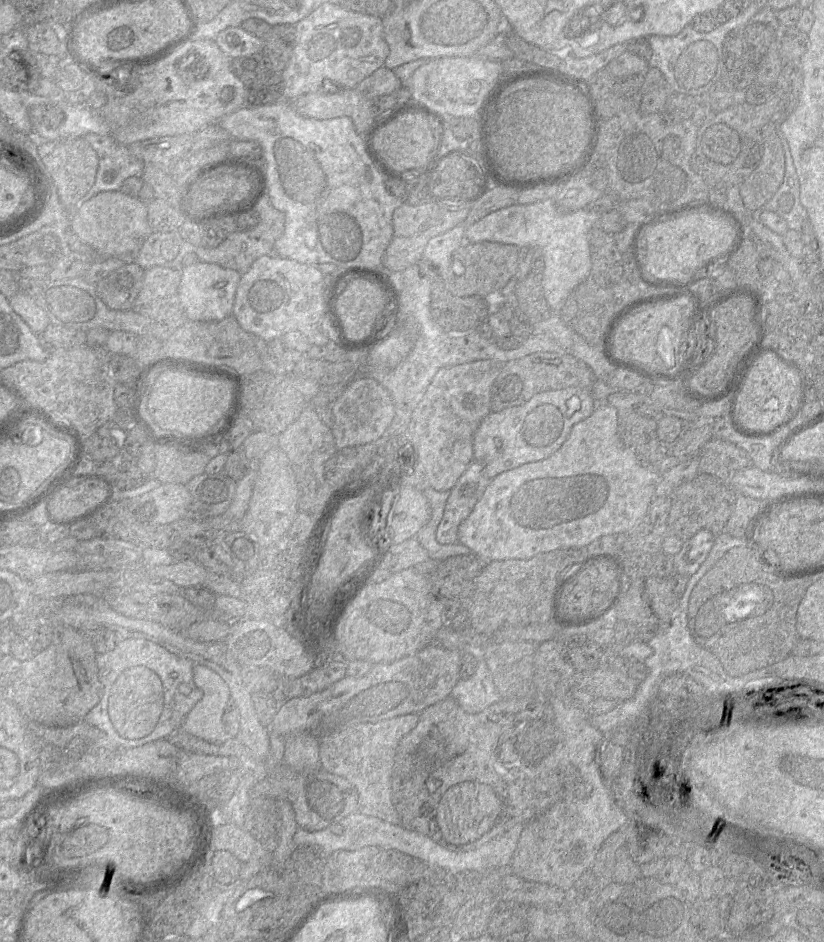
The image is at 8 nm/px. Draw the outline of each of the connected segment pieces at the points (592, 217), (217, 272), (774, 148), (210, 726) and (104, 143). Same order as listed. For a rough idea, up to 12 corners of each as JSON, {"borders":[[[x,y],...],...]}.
{"borders":[[[553,200],[513,204],[466,228],[464,243],[540,247],[542,288],[560,312],[591,276],[600,215]],[[197,261],[181,269],[188,321],[232,315],[241,274]],[[779,124],[761,132],[762,156],[740,184],[747,213],[760,210],[785,173]],[[194,665],[202,698],[179,730],[209,742],[230,739],[222,723],[230,700],[216,672]],[[111,135],[83,138],[97,153],[95,183],[80,204],[142,178],[144,163]]]}

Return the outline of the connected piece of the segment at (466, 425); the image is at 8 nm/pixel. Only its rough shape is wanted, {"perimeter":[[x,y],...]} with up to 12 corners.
{"perimeter":[[503,364],[440,369],[406,438],[429,485],[450,491],[474,460]]}

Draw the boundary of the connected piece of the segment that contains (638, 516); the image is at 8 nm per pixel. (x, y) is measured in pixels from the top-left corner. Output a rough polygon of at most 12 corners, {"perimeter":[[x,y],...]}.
{"perimeter":[[598,403],[491,479],[458,542],[526,560],[631,534],[660,473]]}

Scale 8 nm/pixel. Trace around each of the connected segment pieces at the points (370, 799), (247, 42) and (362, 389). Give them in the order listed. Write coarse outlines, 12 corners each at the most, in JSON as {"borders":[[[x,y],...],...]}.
{"borders":[[[411,713],[319,740],[321,768],[348,780],[358,812],[394,825],[392,769]],[[231,26],[215,43],[231,59],[259,55],[262,39]],[[358,376],[330,406],[337,450],[385,439],[395,407]]]}

